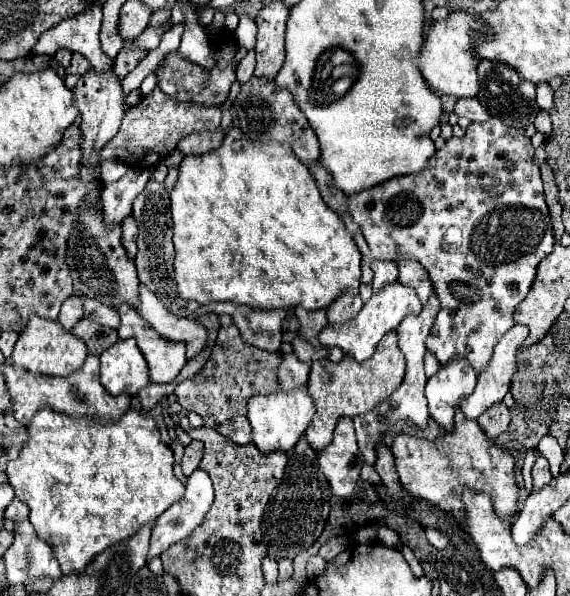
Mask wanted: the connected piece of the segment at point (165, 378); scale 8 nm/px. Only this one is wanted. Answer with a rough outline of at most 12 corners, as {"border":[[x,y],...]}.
{"border":[[129,305],[121,339],[135,335],[153,383],[171,383],[187,363],[185,343],[163,339]]}

